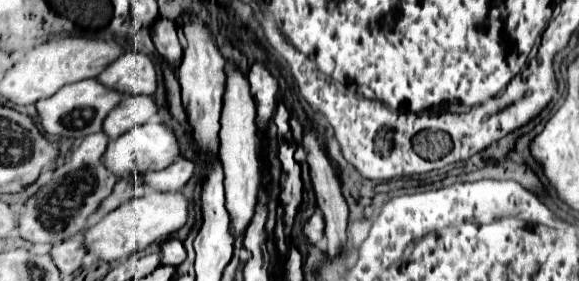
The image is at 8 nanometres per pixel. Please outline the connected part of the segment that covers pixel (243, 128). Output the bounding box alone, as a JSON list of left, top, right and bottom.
[219,65,259,237]

